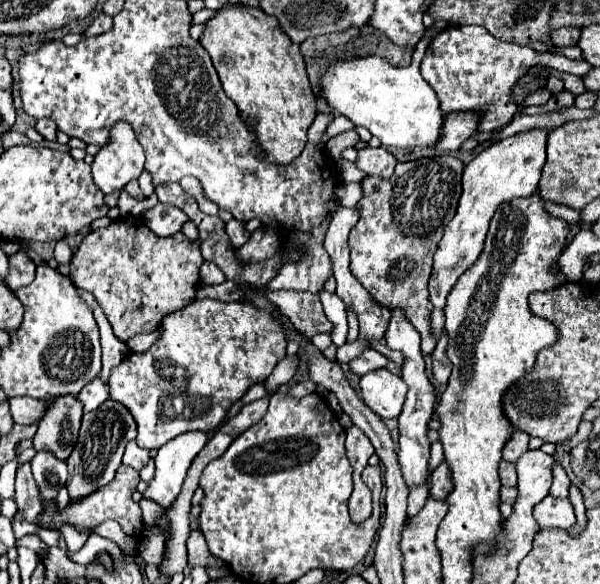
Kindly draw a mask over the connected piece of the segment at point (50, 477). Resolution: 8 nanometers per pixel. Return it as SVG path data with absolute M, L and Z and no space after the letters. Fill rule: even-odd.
M37 451L37 455L31 461L33 477L41 489L43 501L55 499L57 491L67 481L67 463L57 459L51 451Z

